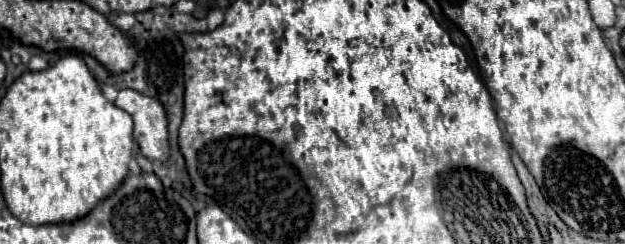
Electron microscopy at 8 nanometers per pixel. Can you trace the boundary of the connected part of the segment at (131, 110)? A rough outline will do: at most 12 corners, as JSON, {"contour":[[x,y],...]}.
{"contour":[[124,88],[114,102],[134,120],[134,140],[168,160],[168,120],[156,98]]}

